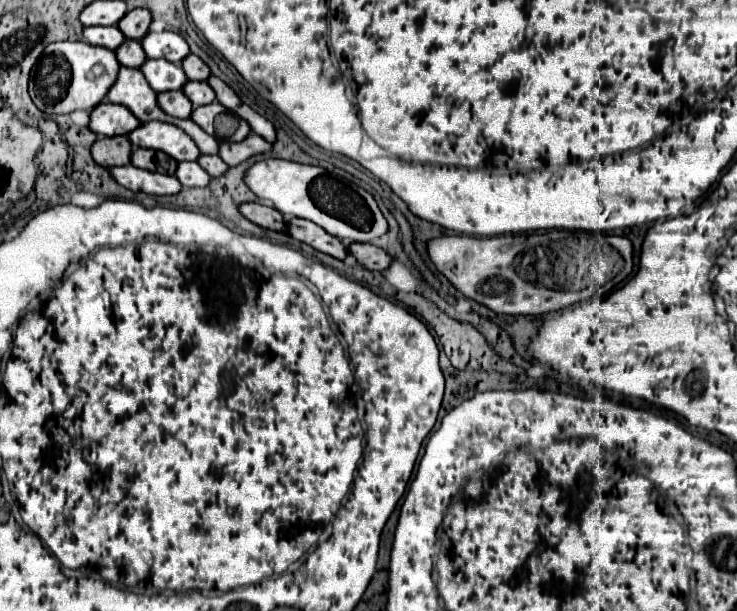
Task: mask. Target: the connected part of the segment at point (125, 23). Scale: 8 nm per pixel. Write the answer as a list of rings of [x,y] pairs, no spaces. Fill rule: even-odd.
[[[130,10],[128,16],[124,16],[124,20],[120,20],[118,28],[120,32],[124,32],[126,38],[134,38],[134,40],[142,40],[148,32],[148,26],[152,22],[152,14],[148,10]]]

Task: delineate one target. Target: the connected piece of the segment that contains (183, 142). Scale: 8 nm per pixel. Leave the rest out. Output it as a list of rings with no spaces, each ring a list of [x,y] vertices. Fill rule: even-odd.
[[[144,122],[128,138],[136,148],[160,150],[178,162],[198,160],[200,156],[196,142],[178,126],[166,122]]]

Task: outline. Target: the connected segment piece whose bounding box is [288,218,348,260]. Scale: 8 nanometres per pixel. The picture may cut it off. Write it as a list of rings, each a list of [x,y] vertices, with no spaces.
[[[292,218],[288,220],[288,234],[324,254],[330,254],[338,260],[344,260],[348,256],[348,248],[342,244],[340,238],[328,234],[326,230],[322,230],[320,226],[316,226],[310,220],[302,220],[302,218]]]

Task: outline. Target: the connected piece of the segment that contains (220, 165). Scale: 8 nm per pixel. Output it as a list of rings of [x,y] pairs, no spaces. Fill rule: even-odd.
[[[202,154],[200,160],[198,160],[198,164],[200,164],[212,178],[222,176],[222,174],[228,170],[228,164],[224,164],[224,160],[222,160],[220,156],[206,156],[206,154]]]

